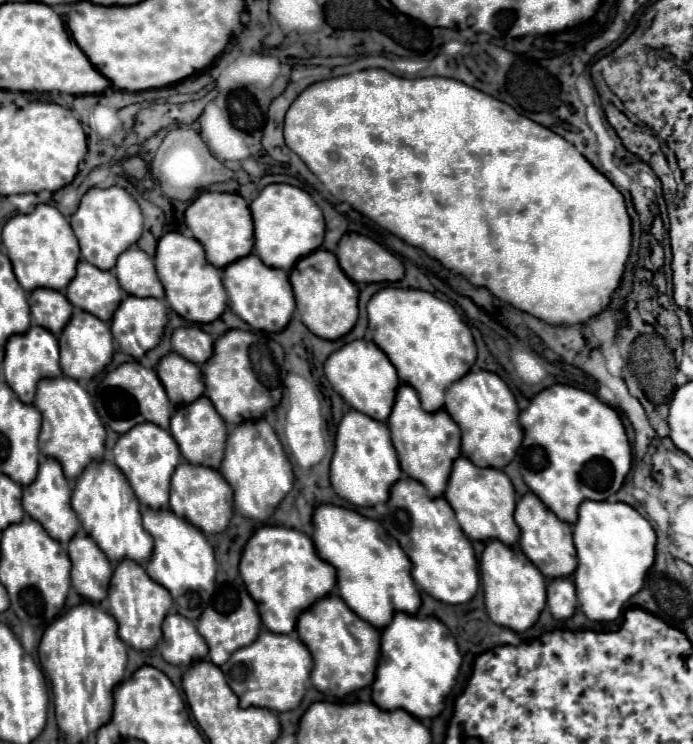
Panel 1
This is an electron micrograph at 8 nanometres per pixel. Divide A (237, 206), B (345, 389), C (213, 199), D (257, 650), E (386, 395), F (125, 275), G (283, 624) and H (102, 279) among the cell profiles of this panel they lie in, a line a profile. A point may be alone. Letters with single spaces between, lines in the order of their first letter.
A C
B E
D
F
G
H

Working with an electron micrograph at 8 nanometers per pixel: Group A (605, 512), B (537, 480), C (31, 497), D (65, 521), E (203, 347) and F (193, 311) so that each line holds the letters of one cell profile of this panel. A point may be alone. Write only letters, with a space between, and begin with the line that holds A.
A
B
C D
E
F

